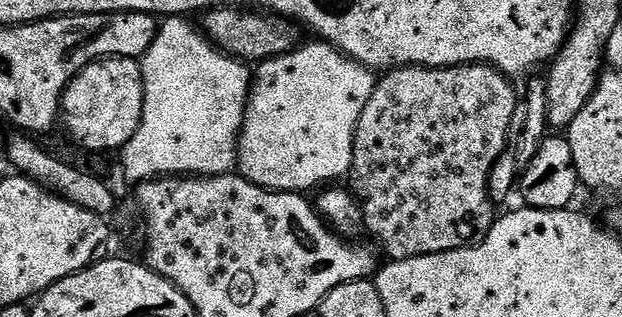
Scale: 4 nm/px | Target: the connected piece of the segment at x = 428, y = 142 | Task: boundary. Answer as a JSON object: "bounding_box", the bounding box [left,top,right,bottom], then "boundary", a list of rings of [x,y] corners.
{"bounding_box":[348,64,520,260],"boundary":[[[461,64],[455,68],[391,68],[386,76],[375,83],[372,98],[368,98],[368,106],[364,106],[364,114],[360,114],[360,122],[356,126],[356,138],[352,150],[352,166],[348,177],[348,188],[359,208],[362,210],[365,231],[371,232],[382,243],[390,260],[407,260],[424,254],[440,254],[448,250],[471,248],[474,244],[482,243],[484,237],[490,233],[490,227],[496,219],[495,201],[490,198],[488,182],[496,162],[507,151],[506,143],[511,143],[512,114],[520,106],[520,96],[514,93],[510,85],[511,77],[507,73],[499,72],[493,64]]]}

